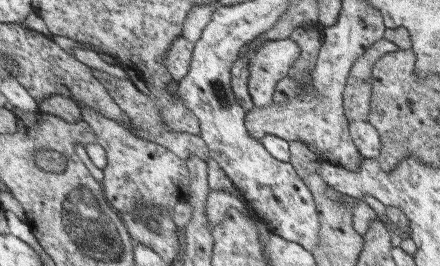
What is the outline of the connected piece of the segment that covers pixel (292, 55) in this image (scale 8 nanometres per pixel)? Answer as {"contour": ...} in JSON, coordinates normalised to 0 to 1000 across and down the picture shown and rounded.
{"contour":[[[664,143],[614,147],[561,195],[566,214],[566,342],[580,398],[614,398],[627,323],[650,293],[682,218],[686,180]]]}

